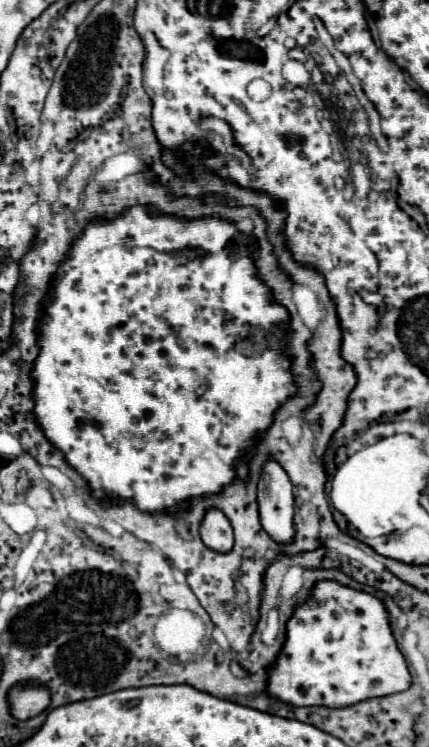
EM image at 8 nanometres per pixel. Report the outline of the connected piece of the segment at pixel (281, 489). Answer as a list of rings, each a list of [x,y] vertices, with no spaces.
[[[267,461],[259,479],[259,515],[267,535],[281,545],[287,545],[295,537],[295,495],[287,473],[279,463]]]

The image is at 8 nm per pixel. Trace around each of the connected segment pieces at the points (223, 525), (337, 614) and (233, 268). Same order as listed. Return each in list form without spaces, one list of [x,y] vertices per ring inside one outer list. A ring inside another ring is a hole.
[[[219,509],[207,511],[203,519],[203,529],[201,529],[201,539],[203,543],[217,551],[217,553],[229,553],[233,549],[233,529],[227,517]]]
[[[321,581],[319,585],[315,585],[311,601],[315,601],[317,607],[311,607],[307,601],[299,605],[295,615],[287,621],[287,641],[275,667],[269,671],[267,689],[271,689],[275,697],[283,697],[283,701],[287,701],[289,705],[347,707],[363,699],[403,691],[411,685],[411,675],[407,671],[405,659],[397,649],[389,627],[387,609],[377,597],[363,591],[347,589],[343,585],[335,585],[335,581]]]
[[[133,205],[115,219],[99,219],[89,223],[83,233],[71,243],[67,257],[55,271],[47,297],[41,301],[45,317],[41,317],[37,325],[39,355],[33,363],[33,369],[29,371],[29,377],[33,381],[31,397],[37,425],[41,427],[47,441],[63,453],[69,467],[73,467],[87,481],[91,497],[99,501],[115,499],[117,503],[133,501],[133,505],[145,513],[163,511],[169,515],[177,515],[179,511],[187,511],[193,499],[217,495],[225,487],[233,485],[235,479],[249,479],[247,459],[251,457],[251,449],[259,445],[259,435],[271,427],[275,411],[287,399],[297,395],[291,373],[291,357],[285,355],[285,333],[291,317],[289,311],[273,299],[273,291],[261,281],[261,277],[257,277],[257,267],[251,259],[253,243],[255,239],[251,237],[251,233],[239,231],[233,221],[225,221],[219,217],[181,219],[175,215],[153,215],[151,209],[143,205]],[[105,371],[117,373],[117,379],[123,381],[123,385],[111,385],[111,397],[107,397],[107,401],[105,389],[101,387],[95,391],[93,385],[93,373]]]

